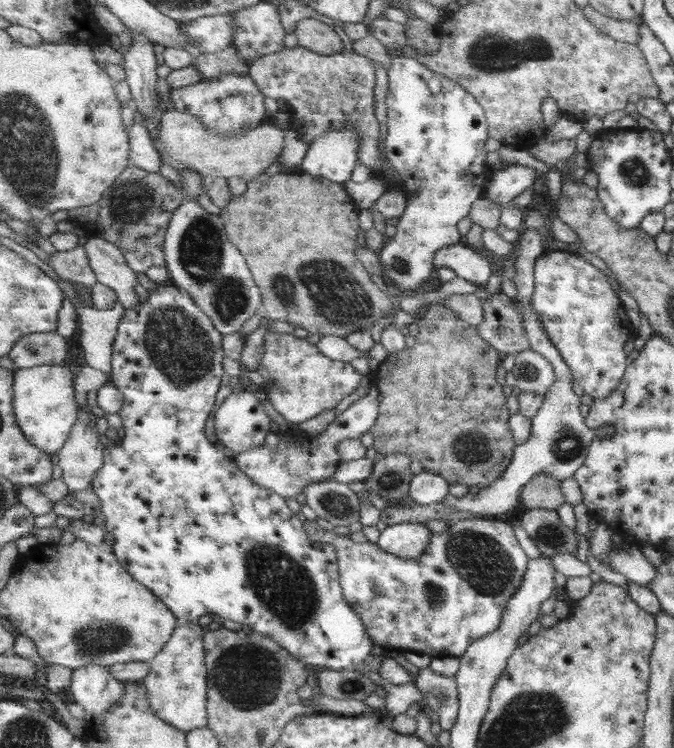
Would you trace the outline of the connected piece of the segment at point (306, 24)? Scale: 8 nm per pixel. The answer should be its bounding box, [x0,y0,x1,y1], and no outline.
[295,18,345,56]

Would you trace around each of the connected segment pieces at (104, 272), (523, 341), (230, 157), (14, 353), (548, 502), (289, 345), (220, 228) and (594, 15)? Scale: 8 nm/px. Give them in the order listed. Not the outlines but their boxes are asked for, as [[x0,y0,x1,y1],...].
[[84,236,141,310],[476,293,528,355],[152,110,285,180],[8,331,69,369],[520,475,565,511],[257,327,363,425],[165,198,262,334],[581,5,639,44]]

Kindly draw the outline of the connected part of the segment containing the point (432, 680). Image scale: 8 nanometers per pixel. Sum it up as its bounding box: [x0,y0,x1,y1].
[415,667,460,732]

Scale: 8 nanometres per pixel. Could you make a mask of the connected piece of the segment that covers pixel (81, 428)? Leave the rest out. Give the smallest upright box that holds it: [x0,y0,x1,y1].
[58,405,109,493]

